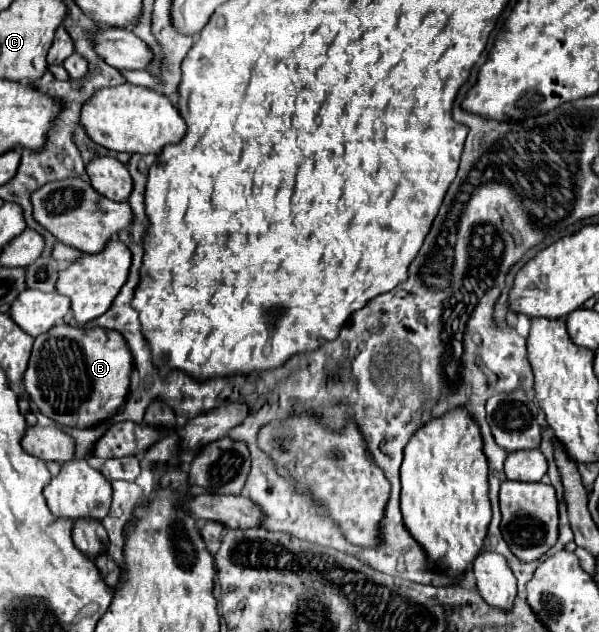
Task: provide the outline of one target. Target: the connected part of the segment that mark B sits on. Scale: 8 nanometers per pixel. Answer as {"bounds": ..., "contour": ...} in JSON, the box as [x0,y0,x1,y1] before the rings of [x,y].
{"bounds":[24,324,132,428],"contour":[[[58,324],[34,340],[24,388],[38,410],[56,424],[90,428],[110,420],[124,404],[132,364],[132,354],[116,330]]]}

